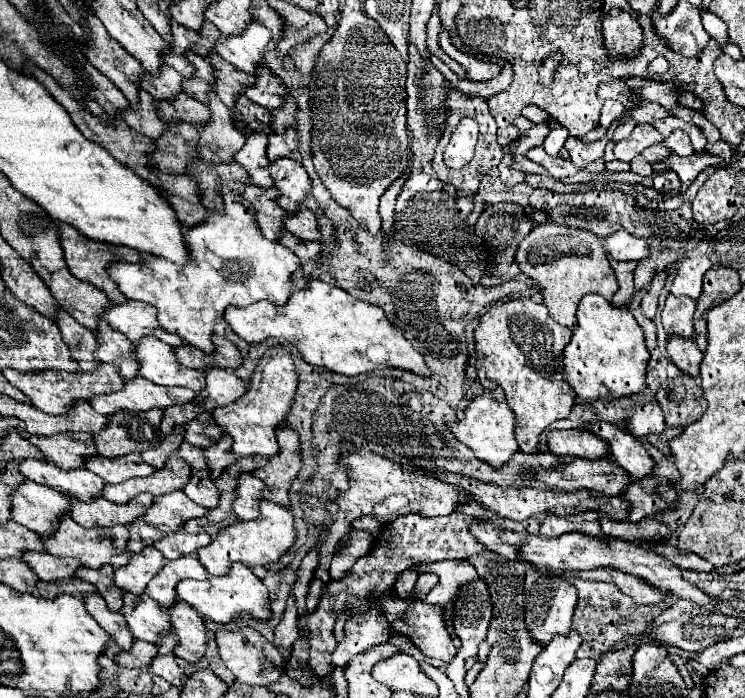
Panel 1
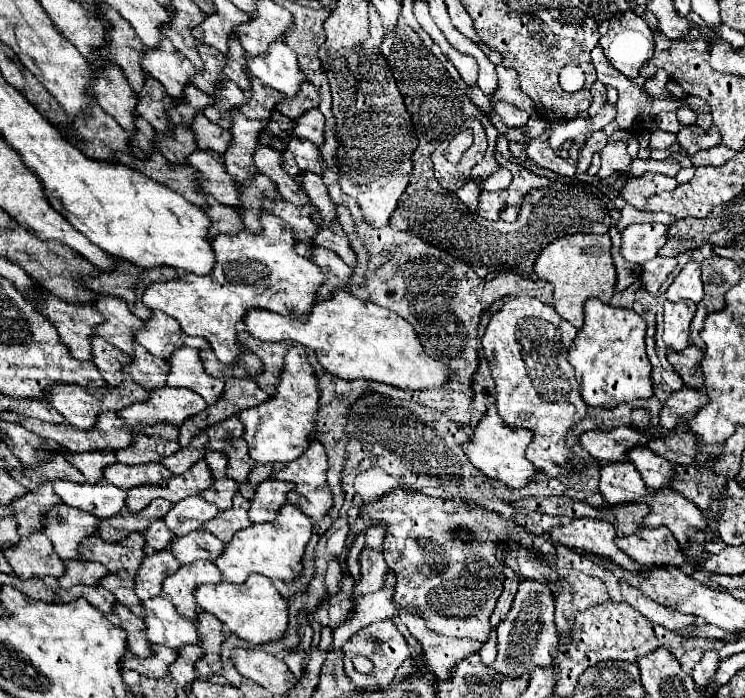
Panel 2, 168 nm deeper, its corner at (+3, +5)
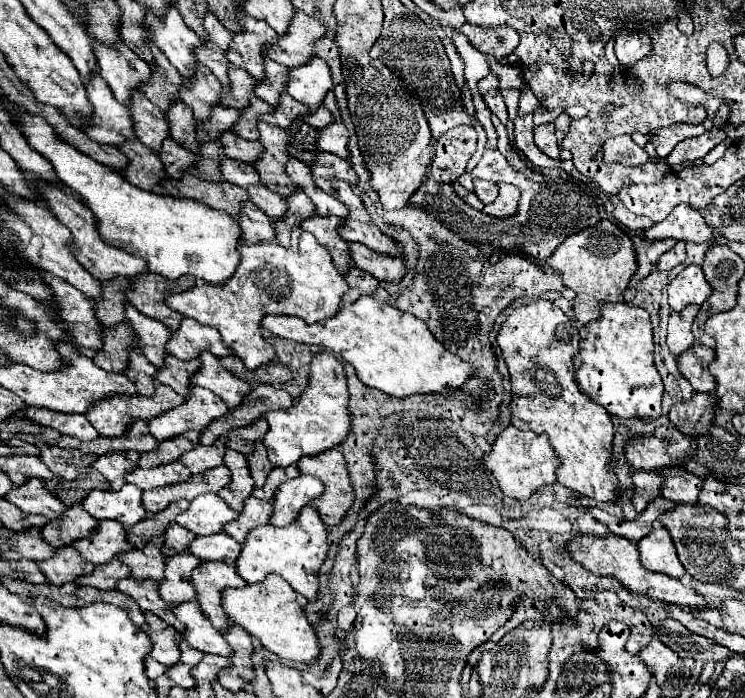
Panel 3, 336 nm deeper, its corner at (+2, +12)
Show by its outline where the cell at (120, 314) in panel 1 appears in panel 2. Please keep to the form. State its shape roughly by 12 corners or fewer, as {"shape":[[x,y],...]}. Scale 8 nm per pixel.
{"shape":[[151,311],[135,341],[161,359],[173,347],[209,347],[185,335],[163,311]]}

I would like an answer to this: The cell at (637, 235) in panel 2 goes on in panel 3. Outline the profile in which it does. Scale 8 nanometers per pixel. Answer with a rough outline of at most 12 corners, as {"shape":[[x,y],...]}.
{"shape":[[690,204],[642,232],[646,242],[674,238],[714,244],[714,232]]}

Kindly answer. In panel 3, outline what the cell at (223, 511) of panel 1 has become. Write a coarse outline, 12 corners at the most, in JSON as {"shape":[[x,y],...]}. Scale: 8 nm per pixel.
{"shape":[[250,496],[240,518],[224,532],[242,544],[248,532],[268,524],[272,504]]}

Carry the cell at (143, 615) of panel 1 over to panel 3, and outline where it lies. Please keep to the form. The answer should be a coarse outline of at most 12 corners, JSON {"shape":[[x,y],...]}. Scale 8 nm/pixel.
{"shape":[[198,602],[172,608],[196,650],[232,656]]}

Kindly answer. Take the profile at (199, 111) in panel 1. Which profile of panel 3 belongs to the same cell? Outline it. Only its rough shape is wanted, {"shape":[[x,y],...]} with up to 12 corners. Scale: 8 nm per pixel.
{"shape":[[224,132],[222,148],[232,160],[256,164],[264,152],[260,142],[248,142]]}

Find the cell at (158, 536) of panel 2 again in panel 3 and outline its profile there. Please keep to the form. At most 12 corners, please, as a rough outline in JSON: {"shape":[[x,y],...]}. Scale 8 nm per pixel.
{"shape":[[174,524],[164,534],[164,554],[186,552],[196,534]]}

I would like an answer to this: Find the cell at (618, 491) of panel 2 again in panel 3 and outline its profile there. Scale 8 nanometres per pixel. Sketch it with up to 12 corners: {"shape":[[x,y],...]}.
{"shape":[[632,472],[632,504],[644,512],[662,496],[660,472]]}

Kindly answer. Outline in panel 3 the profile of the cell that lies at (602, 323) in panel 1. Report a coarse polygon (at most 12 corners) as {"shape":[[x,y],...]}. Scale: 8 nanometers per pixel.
{"shape":[[644,308],[580,328],[576,382],[618,418],[662,414]]}

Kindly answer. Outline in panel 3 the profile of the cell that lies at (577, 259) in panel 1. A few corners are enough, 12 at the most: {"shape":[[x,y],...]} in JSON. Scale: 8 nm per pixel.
{"shape":[[618,224],[568,236],[552,268],[576,292],[576,320],[624,302],[638,262]]}

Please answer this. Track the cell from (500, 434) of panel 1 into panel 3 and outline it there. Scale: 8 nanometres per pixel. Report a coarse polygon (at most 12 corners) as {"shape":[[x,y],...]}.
{"shape":[[508,426],[484,456],[504,496],[556,482],[548,436]]}

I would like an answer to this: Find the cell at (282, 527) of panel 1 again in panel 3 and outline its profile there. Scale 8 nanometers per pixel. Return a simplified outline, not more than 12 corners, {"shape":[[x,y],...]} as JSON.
{"shape":[[314,506],[288,528],[254,528],[236,572],[280,574],[318,600],[328,528]]}

